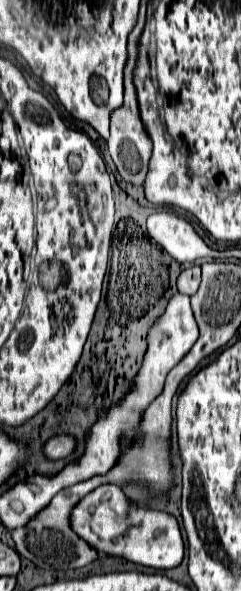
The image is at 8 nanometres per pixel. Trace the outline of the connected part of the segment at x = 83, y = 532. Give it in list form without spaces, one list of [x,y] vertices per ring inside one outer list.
[[[113,484],[99,486],[91,494],[87,494],[71,512],[71,526],[99,552],[119,556],[147,568],[177,568],[185,556],[185,542],[177,518],[167,512],[135,506],[123,494],[123,490]]]

